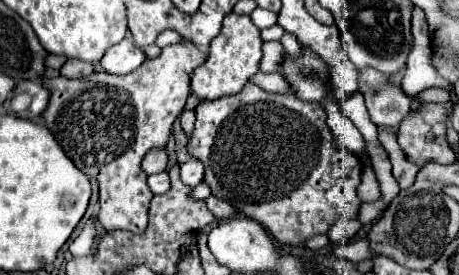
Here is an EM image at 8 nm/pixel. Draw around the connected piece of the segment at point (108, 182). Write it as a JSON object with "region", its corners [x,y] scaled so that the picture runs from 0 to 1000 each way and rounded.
{"region":[[[394,142],[381,164],[355,171],[346,207],[312,222],[312,236],[281,273],[242,273],[220,258],[203,265],[194,287],[94,287],[94,309],[107,324],[111,353],[89,433],[98,462],[111,469],[133,542],[163,593],[163,607],[176,615],[190,644],[216,651],[220,760],[211,796],[224,833],[277,833],[290,847],[307,847],[320,825],[320,760],[333,702],[320,673],[320,636],[307,622],[303,593],[329,535],[359,535],[359,520],[368,513],[377,447],[394,418],[416,338],[416,265],[425,244],[442,236],[447,215],[451,200],[442,178],[425,171],[412,142]]]}

